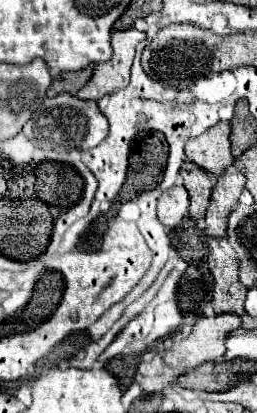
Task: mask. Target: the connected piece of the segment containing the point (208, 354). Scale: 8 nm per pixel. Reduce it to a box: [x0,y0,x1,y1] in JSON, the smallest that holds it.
[135,313,241,395]

